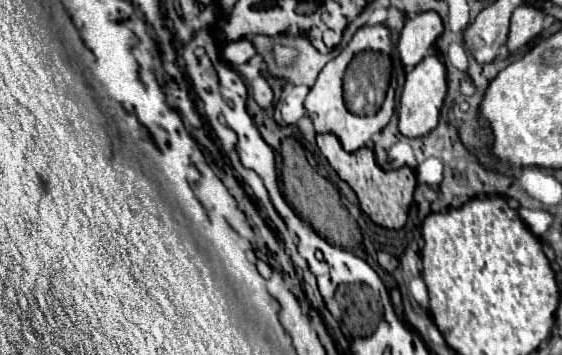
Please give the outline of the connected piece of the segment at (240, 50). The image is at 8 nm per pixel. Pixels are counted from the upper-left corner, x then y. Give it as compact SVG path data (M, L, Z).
M238 39L238 41L230 41L224 45L222 49L222 57L230 63L230 65L242 65L246 61L250 61L256 55L252 43L248 39Z

